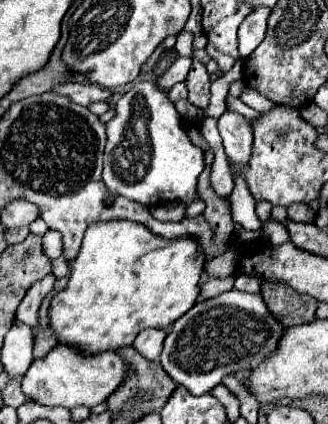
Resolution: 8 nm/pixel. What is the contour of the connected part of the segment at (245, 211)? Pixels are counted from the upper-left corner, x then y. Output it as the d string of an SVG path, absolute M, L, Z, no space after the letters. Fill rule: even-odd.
M241 173L235 175L235 189L229 195L229 201L231 201L231 213L233 213L235 223L239 223L247 231L261 229L263 223L255 215L255 199L253 199L253 195L249 195L249 187Z

